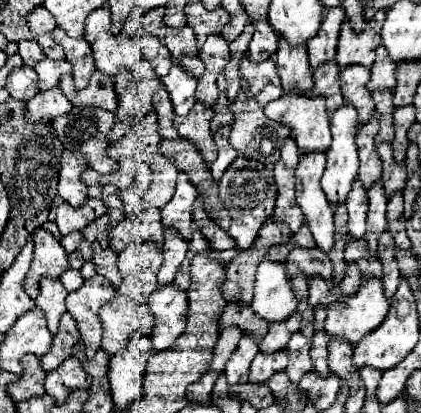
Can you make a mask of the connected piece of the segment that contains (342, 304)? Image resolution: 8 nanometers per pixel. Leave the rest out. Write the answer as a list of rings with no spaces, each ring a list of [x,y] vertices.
[[[364,279],[362,285],[360,285],[360,291],[354,295],[354,297],[346,297],[346,299],[340,299],[336,303],[332,303],[326,311],[328,311],[328,317],[326,317],[326,335],[328,337],[340,337],[344,339],[346,343],[350,343],[352,347],[358,345],[358,341],[362,337],[366,337],[368,333],[372,333],[386,317],[388,313],[388,299],[384,297],[384,289],[382,289],[382,279]]]

